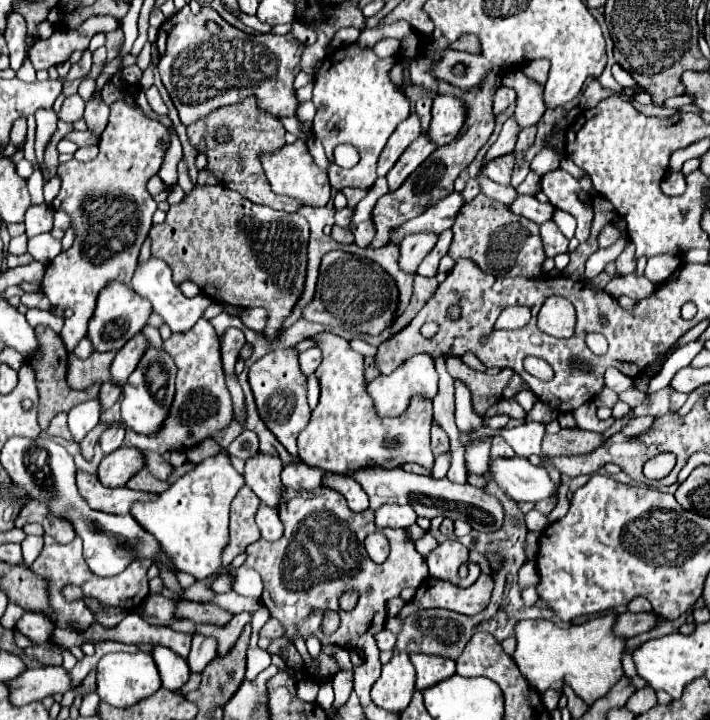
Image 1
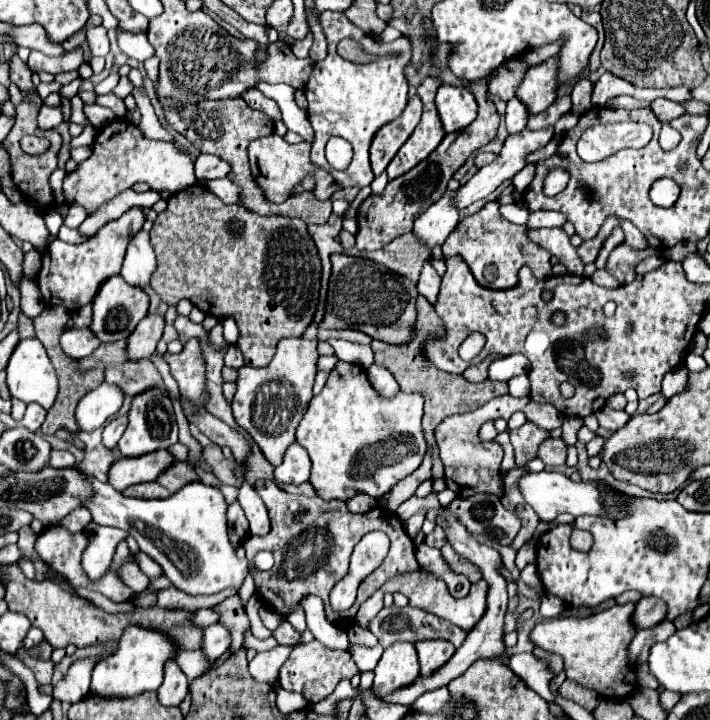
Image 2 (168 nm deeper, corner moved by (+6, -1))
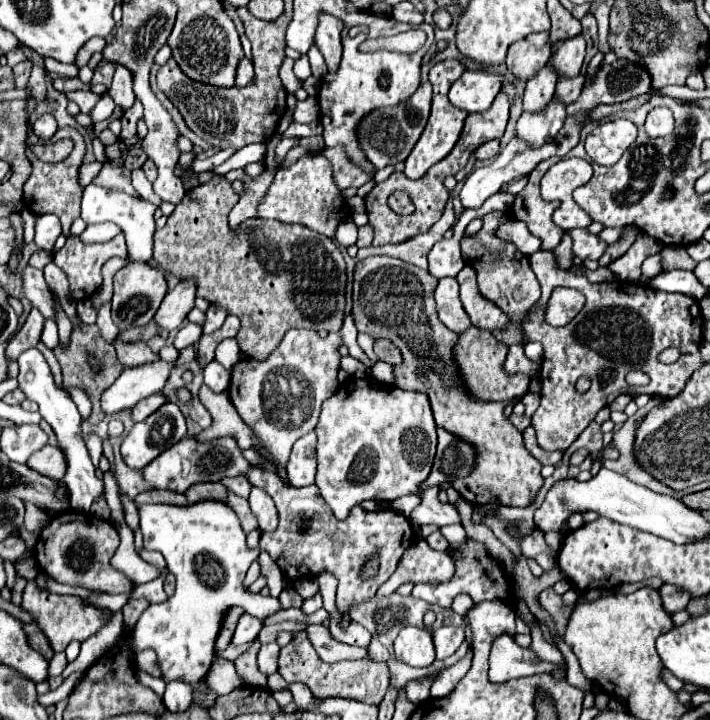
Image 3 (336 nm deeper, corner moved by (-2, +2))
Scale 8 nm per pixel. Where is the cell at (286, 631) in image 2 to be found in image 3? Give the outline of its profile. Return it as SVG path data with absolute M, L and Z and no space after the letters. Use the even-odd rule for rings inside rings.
M310 624L306 628L308 638L314 646L314 650L320 654L324 662L340 662L340 660L356 660L356 658L366 658L368 648L364 646L350 646L342 644L332 638L330 630L322 624Z

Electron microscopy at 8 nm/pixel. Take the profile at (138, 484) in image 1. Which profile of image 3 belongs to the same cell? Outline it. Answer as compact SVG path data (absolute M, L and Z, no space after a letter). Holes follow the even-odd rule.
M152 490L152 492L142 492L134 498L134 502L140 504L174 504L174 506L186 506L188 500L180 492L172 490Z

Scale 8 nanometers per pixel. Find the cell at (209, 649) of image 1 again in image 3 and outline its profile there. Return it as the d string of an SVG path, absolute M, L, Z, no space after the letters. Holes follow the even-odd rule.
M244 614L236 626L236 632L234 632L234 638L232 638L232 644L240 646L240 644L246 644L246 642L252 642L258 632L262 630L264 626L264 618L254 618L250 614Z

